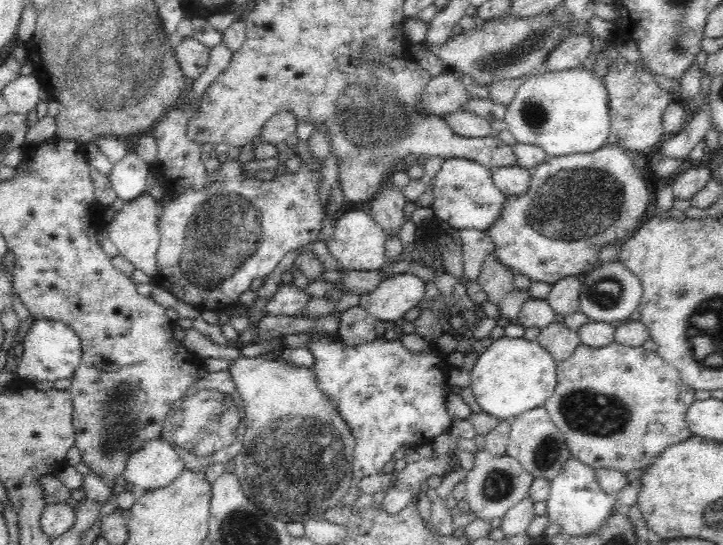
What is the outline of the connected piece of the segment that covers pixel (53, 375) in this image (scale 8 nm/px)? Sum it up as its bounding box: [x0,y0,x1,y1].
[16,319,82,384]

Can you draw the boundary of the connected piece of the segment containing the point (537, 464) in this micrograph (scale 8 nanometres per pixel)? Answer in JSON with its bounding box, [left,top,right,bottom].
[506,406,571,481]

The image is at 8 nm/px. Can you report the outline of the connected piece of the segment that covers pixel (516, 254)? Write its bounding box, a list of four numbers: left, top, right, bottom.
[484,144,653,285]

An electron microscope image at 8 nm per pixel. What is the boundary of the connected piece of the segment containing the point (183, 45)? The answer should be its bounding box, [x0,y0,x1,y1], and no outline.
[174,36,210,79]

